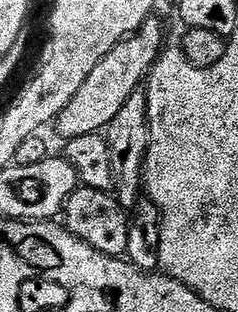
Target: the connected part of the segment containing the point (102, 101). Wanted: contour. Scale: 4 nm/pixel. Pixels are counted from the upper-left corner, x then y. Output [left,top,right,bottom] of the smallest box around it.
[55,16,166,139]

